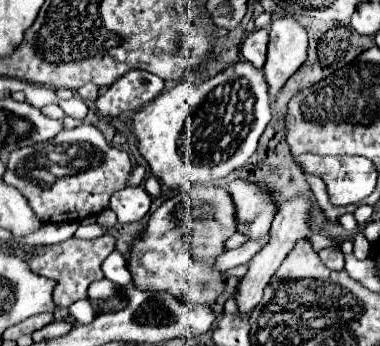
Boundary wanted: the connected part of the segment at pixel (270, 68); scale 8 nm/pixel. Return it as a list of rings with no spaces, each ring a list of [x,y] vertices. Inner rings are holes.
[[[291,16],[273,20],[267,62],[263,66],[263,76],[269,86],[271,100],[277,98],[285,82],[301,68],[305,58],[307,58],[305,28]]]

